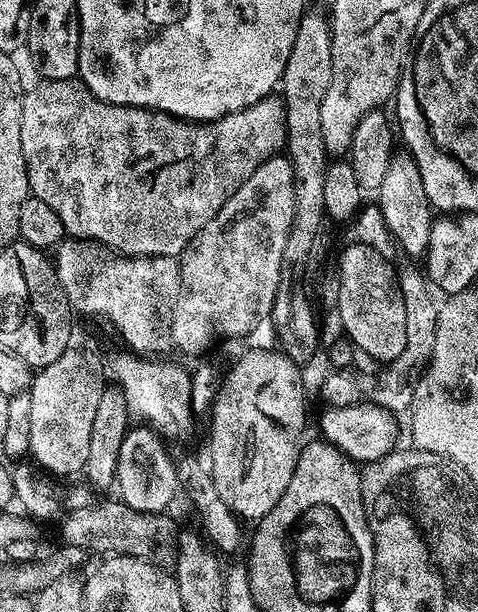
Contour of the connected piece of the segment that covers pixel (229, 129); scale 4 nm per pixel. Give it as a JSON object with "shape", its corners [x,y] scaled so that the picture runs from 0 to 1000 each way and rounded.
{"shape":[[[172,132],[100,134],[79,136],[54,149],[48,155],[48,175],[44,176],[44,242],[52,248],[52,275],[61,281],[63,322],[77,327],[94,327],[111,346],[128,359],[134,377],[151,389],[182,389],[188,395],[207,395],[213,402],[226,402],[245,415],[268,422],[318,422],[320,418],[354,418],[364,422],[381,415],[385,405],[471,340],[479,320],[538,281],[538,275],[554,261],[577,257],[598,240],[600,204],[596,203],[596,170],[582,152],[565,154],[559,160],[538,163],[533,173],[513,176],[504,183],[487,183],[469,193],[456,193],[444,199],[391,199],[385,193],[366,193],[358,186],[341,186],[333,180],[305,180],[285,173],[238,173],[226,167],[203,163],[195,150],[186,150]]]}

